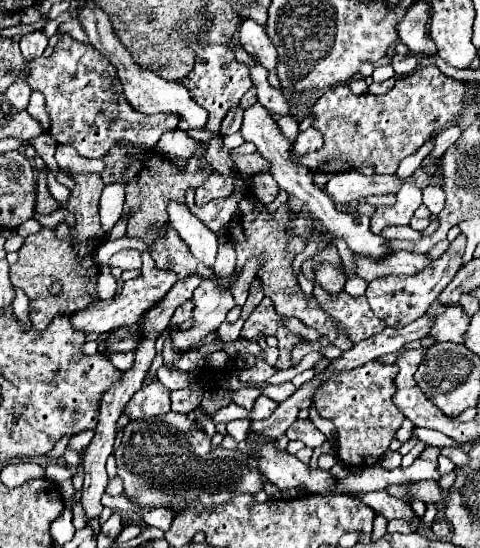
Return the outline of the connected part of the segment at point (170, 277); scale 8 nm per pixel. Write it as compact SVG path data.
M145 247L141 250L141 257L143 261L141 267L143 276L125 282L125 284L123 284L123 290L121 290L115 298L111 298L111 300L99 300L99 302L91 304L91 306L85 308L85 310L75 312L75 314L73 314L73 326L75 326L77 330L103 334L103 332L111 332L111 330L121 328L121 326L137 324L137 322L143 318L143 314L145 314L147 310L151 310L157 302L161 302L161 300L165 298L165 294L169 292L169 288L177 282L177 274L175 274L175 272L169 272L169 270L157 270L155 264L153 264L153 258L151 258Z

